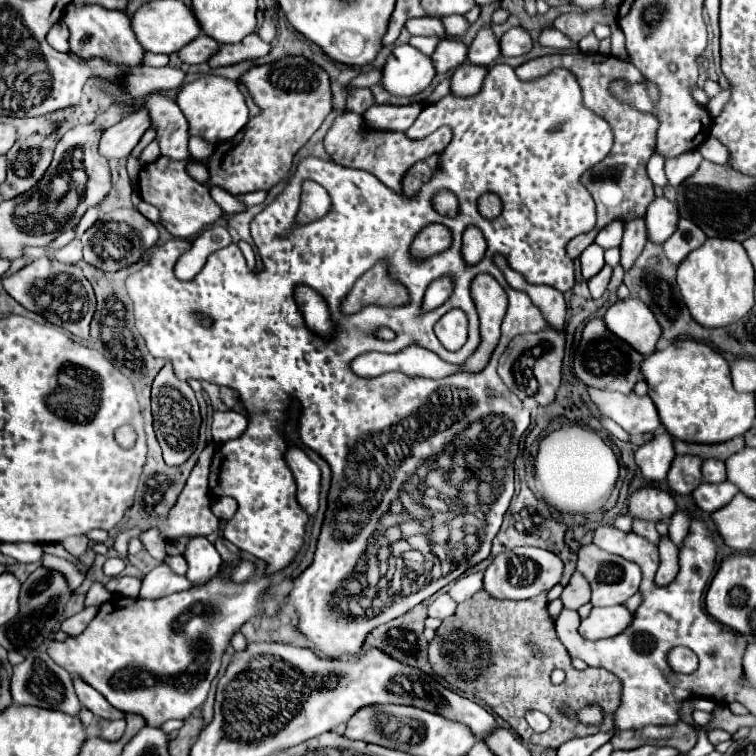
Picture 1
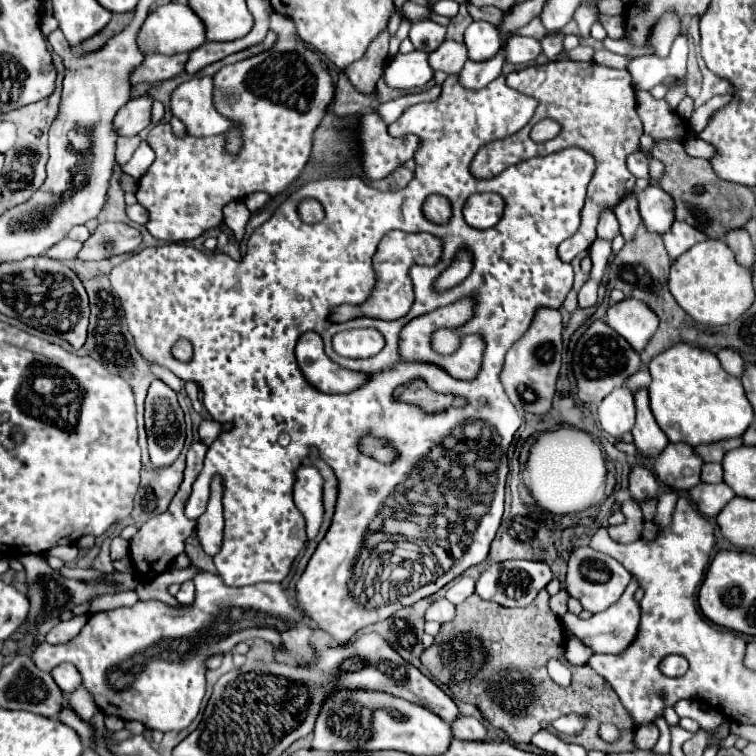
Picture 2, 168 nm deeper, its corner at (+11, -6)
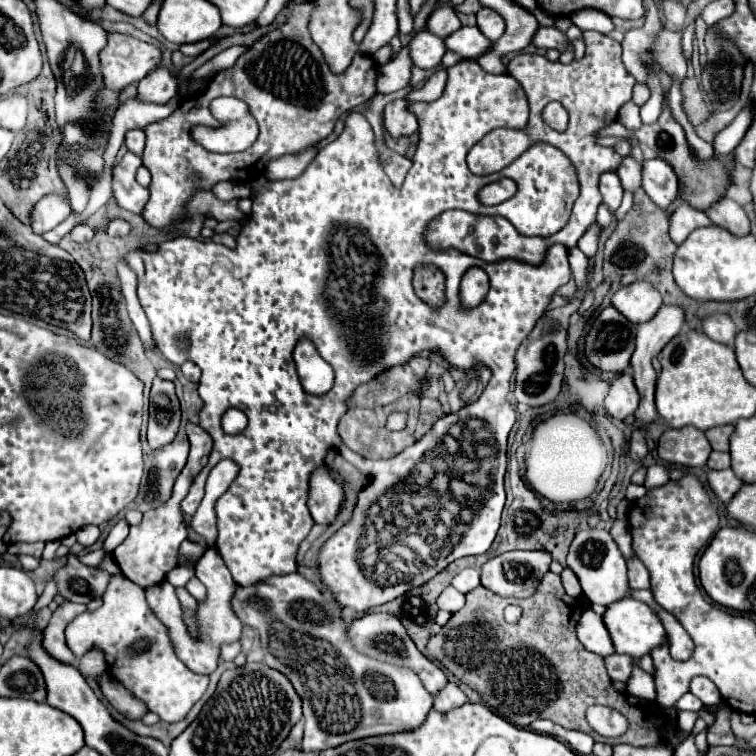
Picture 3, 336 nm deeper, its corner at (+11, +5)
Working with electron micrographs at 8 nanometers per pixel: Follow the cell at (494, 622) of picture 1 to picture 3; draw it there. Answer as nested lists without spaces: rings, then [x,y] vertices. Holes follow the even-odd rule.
[[[552,572],[542,578],[538,590],[530,598],[518,602],[512,598],[500,598],[488,588],[478,586],[466,594],[466,606],[452,614],[446,626],[428,640],[426,648],[434,660],[450,670],[460,682],[476,690],[486,706],[514,726],[528,728],[534,720],[548,718],[564,728],[586,732],[594,736],[596,742],[612,746],[652,746],[660,742],[658,726],[666,720],[664,710],[656,702],[640,700],[612,688],[604,660],[594,652],[588,652],[576,640],[574,628],[582,606],[578,600],[568,602],[566,598],[570,596],[564,592],[560,576]],[[510,604],[522,608],[522,618],[514,624],[504,620],[504,608]],[[592,704],[610,706],[626,716],[630,722],[628,732],[618,738],[604,738],[596,734],[584,716],[586,708]]]

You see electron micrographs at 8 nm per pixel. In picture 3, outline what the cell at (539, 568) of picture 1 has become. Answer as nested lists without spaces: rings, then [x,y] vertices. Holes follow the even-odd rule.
[[[504,552],[490,558],[480,568],[482,586],[498,596],[528,598],[538,588],[542,576],[548,572],[550,556],[548,552]]]

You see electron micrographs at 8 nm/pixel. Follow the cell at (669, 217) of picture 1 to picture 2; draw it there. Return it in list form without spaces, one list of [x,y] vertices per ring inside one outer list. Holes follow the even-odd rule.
[[[648,185],[644,191],[638,191],[638,203],[640,203],[640,215],[644,225],[654,233],[666,233],[670,225],[674,223],[674,203],[672,197],[658,185]]]

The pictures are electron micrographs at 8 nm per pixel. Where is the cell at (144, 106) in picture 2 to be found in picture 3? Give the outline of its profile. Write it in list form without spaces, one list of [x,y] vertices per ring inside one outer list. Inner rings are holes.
[[[156,68],[144,80],[138,82],[138,100],[148,104],[166,104],[170,98],[178,94],[176,76],[166,68]]]

